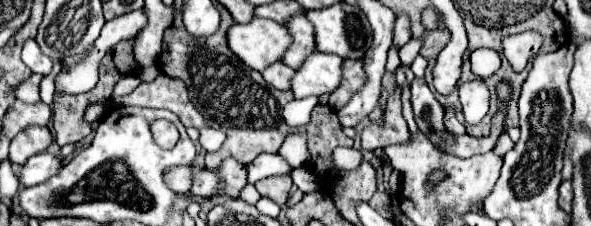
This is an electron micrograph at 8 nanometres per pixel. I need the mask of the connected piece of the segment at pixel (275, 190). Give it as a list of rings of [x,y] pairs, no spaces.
[[[281,174],[281,176],[269,176],[263,178],[255,184],[257,192],[265,198],[275,200],[277,204],[285,204],[289,190],[291,190],[291,176],[289,174]]]

